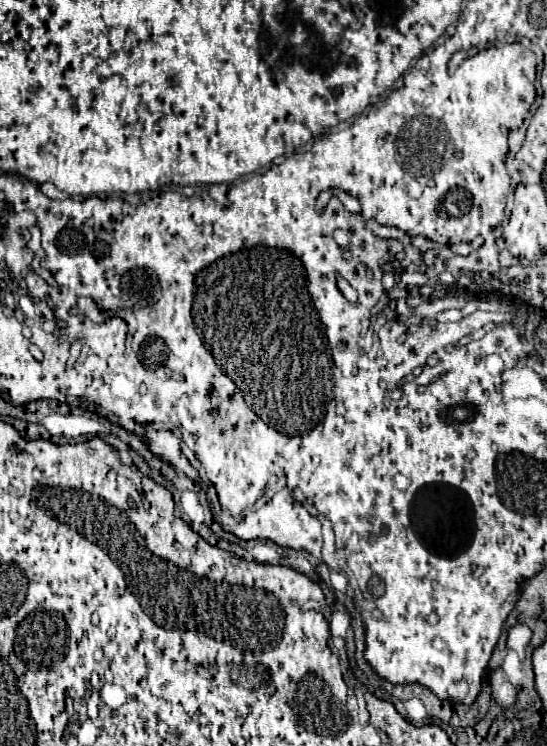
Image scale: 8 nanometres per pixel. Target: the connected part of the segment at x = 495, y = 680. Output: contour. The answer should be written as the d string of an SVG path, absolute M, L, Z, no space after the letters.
M503 669L491 671L491 689L493 689L493 699L501 707L509 709L509 707L515 705L515 701L517 701L517 689L509 683L509 679L503 673Z

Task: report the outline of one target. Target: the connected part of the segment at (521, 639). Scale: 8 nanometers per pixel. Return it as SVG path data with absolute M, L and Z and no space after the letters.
M515 625L508 633L506 645L509 649L515 649L519 653L519 657L523 659L525 657L525 649L531 641L531 629L527 625Z

